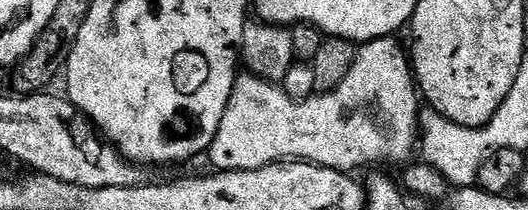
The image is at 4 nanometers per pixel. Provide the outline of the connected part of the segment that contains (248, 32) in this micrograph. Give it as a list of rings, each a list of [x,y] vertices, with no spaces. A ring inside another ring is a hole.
[[[247,20],[245,25],[240,59],[245,68],[247,65],[256,75],[239,74],[238,80],[232,85],[228,109],[224,109],[220,129],[216,129],[216,137],[208,152],[208,160],[214,166],[211,168],[218,171],[247,171],[260,169],[269,163],[294,160],[354,173],[361,163],[378,163],[381,159],[388,159],[392,163],[405,164],[405,159],[413,151],[415,154],[420,143],[420,92],[416,86],[411,56],[407,48],[405,51],[397,43],[397,38],[373,39],[370,43],[361,44],[356,53],[356,61],[352,61],[352,69],[348,69],[348,77],[344,77],[340,85],[331,91],[312,94],[306,99],[293,99],[285,87],[278,84],[297,58],[291,30],[279,24],[255,20]]]

